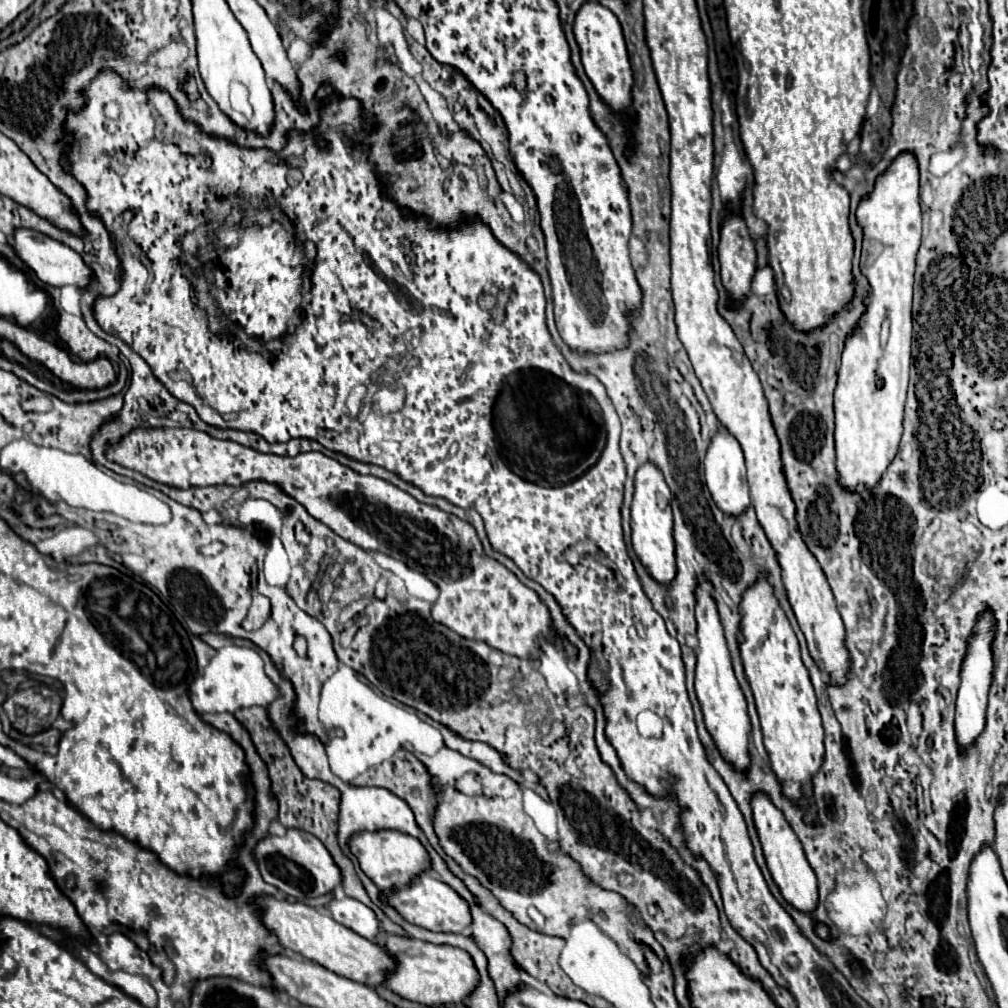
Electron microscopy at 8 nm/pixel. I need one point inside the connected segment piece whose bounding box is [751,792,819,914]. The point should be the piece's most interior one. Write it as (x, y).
(787, 863)

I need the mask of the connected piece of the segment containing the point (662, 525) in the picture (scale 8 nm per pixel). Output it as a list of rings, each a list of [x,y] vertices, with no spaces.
[[[647,462],[635,474],[635,494],[631,506],[633,550],[641,560],[647,574],[659,584],[671,584],[675,580],[675,540],[673,540],[673,516],[671,516],[671,492],[661,470]]]

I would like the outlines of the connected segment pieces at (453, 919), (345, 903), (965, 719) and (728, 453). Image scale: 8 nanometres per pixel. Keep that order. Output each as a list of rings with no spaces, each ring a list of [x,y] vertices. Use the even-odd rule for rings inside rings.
[[[431,872],[421,874],[411,886],[407,886],[403,890],[391,890],[391,892],[383,892],[383,894],[385,894],[385,900],[393,908],[397,908],[397,912],[407,922],[417,924],[421,928],[427,928],[433,932],[461,932],[465,926],[471,924],[469,902]]]
[[[343,898],[343,900],[331,900],[327,910],[331,912],[331,916],[341,922],[343,926],[351,928],[353,932],[361,934],[363,938],[369,938],[369,940],[375,940],[375,936],[379,934],[381,930],[381,924],[375,916],[375,912],[361,904],[359,900],[355,898]]]
[[[987,608],[977,614],[977,622],[971,630],[963,666],[961,666],[961,688],[957,694],[957,714],[955,714],[955,732],[957,742],[967,748],[977,740],[977,736],[983,732],[985,726],[985,710],[987,710],[987,694],[993,680],[993,640],[997,632],[997,620],[993,616],[993,610]]]
[[[721,428],[709,444],[709,450],[705,456],[705,478],[707,478],[707,486],[709,486],[709,492],[713,496],[713,502],[725,514],[739,516],[751,506],[751,498],[749,498],[749,490],[747,490],[743,450],[741,450],[739,442],[725,428]]]

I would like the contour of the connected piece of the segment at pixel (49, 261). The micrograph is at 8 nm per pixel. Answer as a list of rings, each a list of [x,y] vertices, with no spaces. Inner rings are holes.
[[[21,228],[21,230],[15,230],[13,238],[17,240],[17,242],[13,244],[17,256],[19,256],[19,258],[37,274],[37,278],[43,280],[45,284],[55,286],[55,288],[63,288],[63,286],[67,286],[67,284],[73,284],[73,286],[77,286],[77,288],[85,288],[85,286],[93,280],[91,268],[89,268],[89,266],[83,262],[83,258],[81,258],[75,250],[71,250],[69,246],[65,246],[65,244],[61,244],[61,242],[57,242],[57,240],[53,240],[53,238],[45,236],[45,234],[41,234],[41,232],[23,230],[23,228]]]

